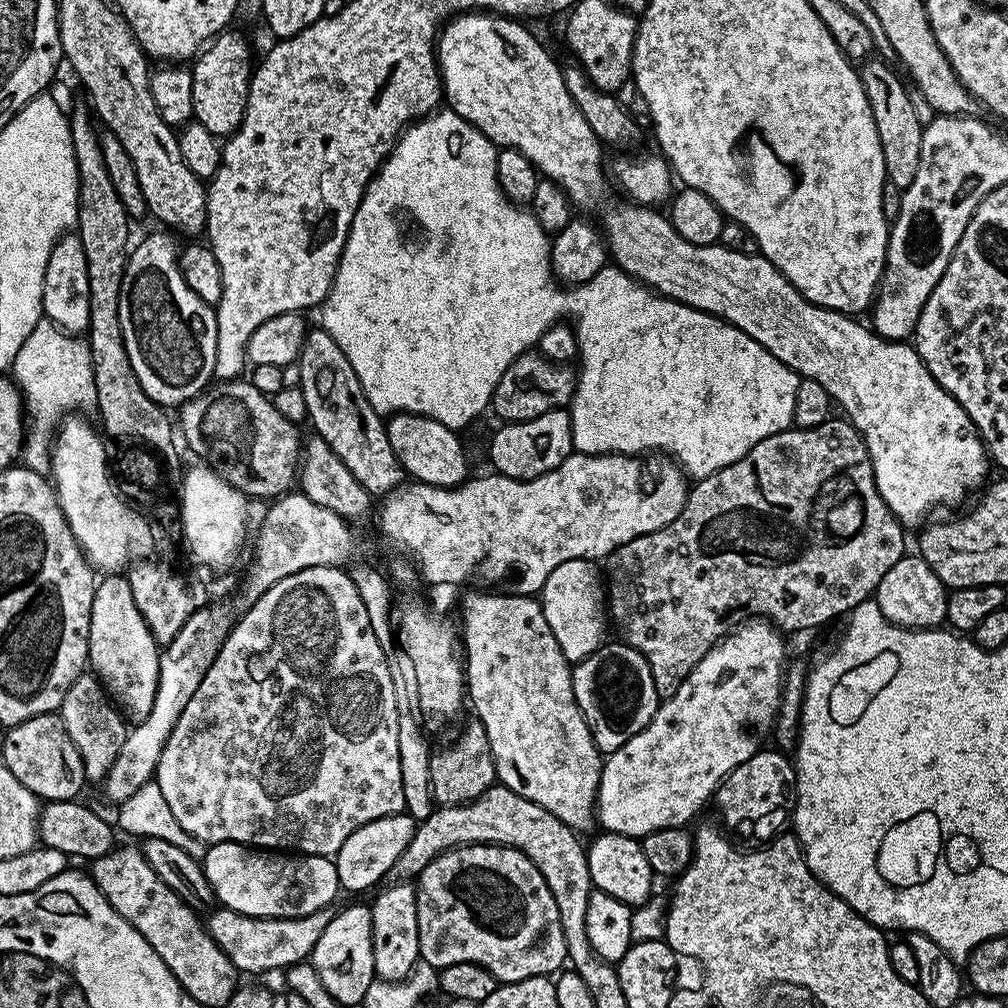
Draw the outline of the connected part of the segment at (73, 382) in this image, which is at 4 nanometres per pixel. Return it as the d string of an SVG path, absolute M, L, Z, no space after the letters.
M42 318L38 322L38 326L34 326L34 330L30 330L30 338L26 338L26 342L22 342L22 350L18 350L18 354L14 358L14 362L12 363L12 367L10 369L10 376L11 379L14 381L17 388L20 390L21 397L26 405L26 431L24 433L24 442L22 445L22 464L23 467L29 468L30 470L34 470L35 472L43 472L47 473L50 468L50 445L53 443L54 437L58 431L58 425L67 417L69 414L75 413L77 410L84 410L80 408L92 408L93 405L95 405L96 402L96 391L94 390L94 362L90 358L90 350L88 349L88 342L87 339L81 338L79 335L73 334L71 332L63 332L62 329L60 329L57 324L55 324L52 320L49 320L47 318Z

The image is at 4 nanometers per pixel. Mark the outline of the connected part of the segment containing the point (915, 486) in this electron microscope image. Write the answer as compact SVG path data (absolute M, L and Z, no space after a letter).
M483 10L457 14L447 21L438 37L438 63L442 81L442 96L447 107L451 111L457 112L466 122L473 124L493 144L500 148L513 148L522 154L526 154L526 158L530 158L530 162L536 165L536 171L541 177L553 180L568 195L573 209L580 211L581 208L584 212L593 212L597 216L595 219L598 221L599 227L602 229L607 251L610 253L611 259L612 256L616 259L613 260L615 267L622 269L627 276L633 276L635 280L651 288L653 292L660 293L661 296L668 296L672 300L677 300L686 306L697 308L703 312L709 312L712 316L717 316L734 326L738 326L738 330L750 334L750 338L754 338L762 347L770 350L770 354L774 354L774 358L778 358L778 362L782 362L787 368L794 369L797 376L814 382L822 382L822 386L826 386L826 390L832 398L842 402L847 419L855 426L860 437L863 438L866 450L872 459L874 482L878 486L878 494L882 494L882 502L886 502L886 506L893 512L897 520L904 525L905 529L912 530L915 524L921 523L920 525L923 525L929 519L929 517L927 518L928 511L931 508L938 507L939 504L960 504L971 492L977 491L976 493L979 493L989 479L988 464L990 465L990 457L987 447L980 433L972 425L972 419L966 414L966 410L962 410L959 402L930 374L930 370L922 362L922 358L916 352L915 347L908 342L893 342L882 338L878 333L873 332L867 323L859 324L856 321L859 319L853 318L849 313L835 312L810 302L765 256L738 253L724 247L719 242L714 244L690 242L686 238L682 238L682 234L678 234L678 230L674 230L672 221L663 211L652 206L637 204L631 199L621 198L617 195L605 172L606 164L603 164L605 149L602 147L599 138L594 134L594 130L590 130L590 122L586 122L586 118L582 114L582 110L578 110L574 98L570 98L570 90L566 90L561 65L556 65L555 58L536 41L535 34L530 29L523 28L520 24L523 23L519 19L499 14L489 14Z

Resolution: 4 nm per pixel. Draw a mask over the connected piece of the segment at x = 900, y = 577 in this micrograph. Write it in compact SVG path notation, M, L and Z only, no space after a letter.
M906 554L878 582L874 593L876 605L884 617L900 628L939 629L946 621L946 602L949 589L945 588L942 578L930 570L928 563L919 554Z

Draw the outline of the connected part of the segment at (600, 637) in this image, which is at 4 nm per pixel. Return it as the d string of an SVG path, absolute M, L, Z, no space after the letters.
M571 560L562 562L546 578L544 591L538 599L544 606L546 622L550 622L550 630L554 630L554 638L562 650L562 654L570 662L584 660L594 650L605 643L604 631L610 628L610 605L606 599L606 580L596 569L591 560Z

